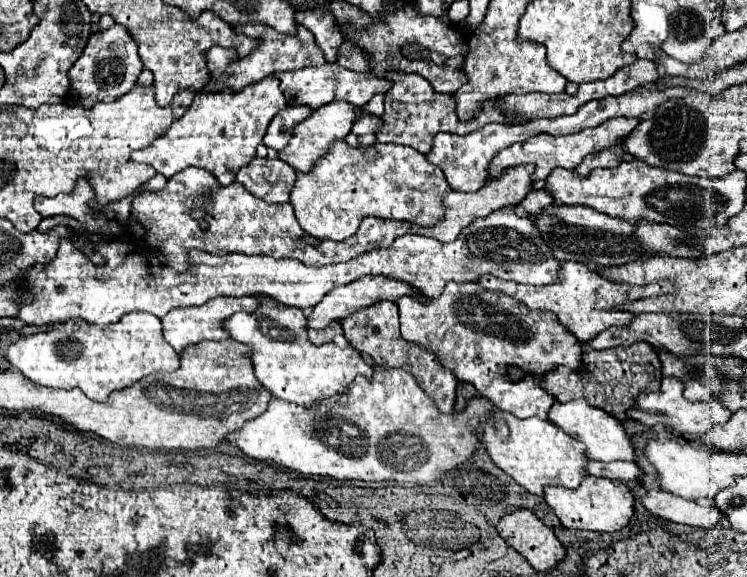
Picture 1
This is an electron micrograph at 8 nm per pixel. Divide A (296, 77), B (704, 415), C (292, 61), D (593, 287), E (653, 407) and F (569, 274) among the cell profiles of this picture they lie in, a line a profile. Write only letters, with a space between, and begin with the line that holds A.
A
B E
C
D F

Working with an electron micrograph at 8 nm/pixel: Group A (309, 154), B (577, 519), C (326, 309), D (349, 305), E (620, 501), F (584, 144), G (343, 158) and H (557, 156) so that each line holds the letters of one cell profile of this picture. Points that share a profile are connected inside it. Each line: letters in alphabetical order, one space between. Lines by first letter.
A
B E
C D
F H
G

